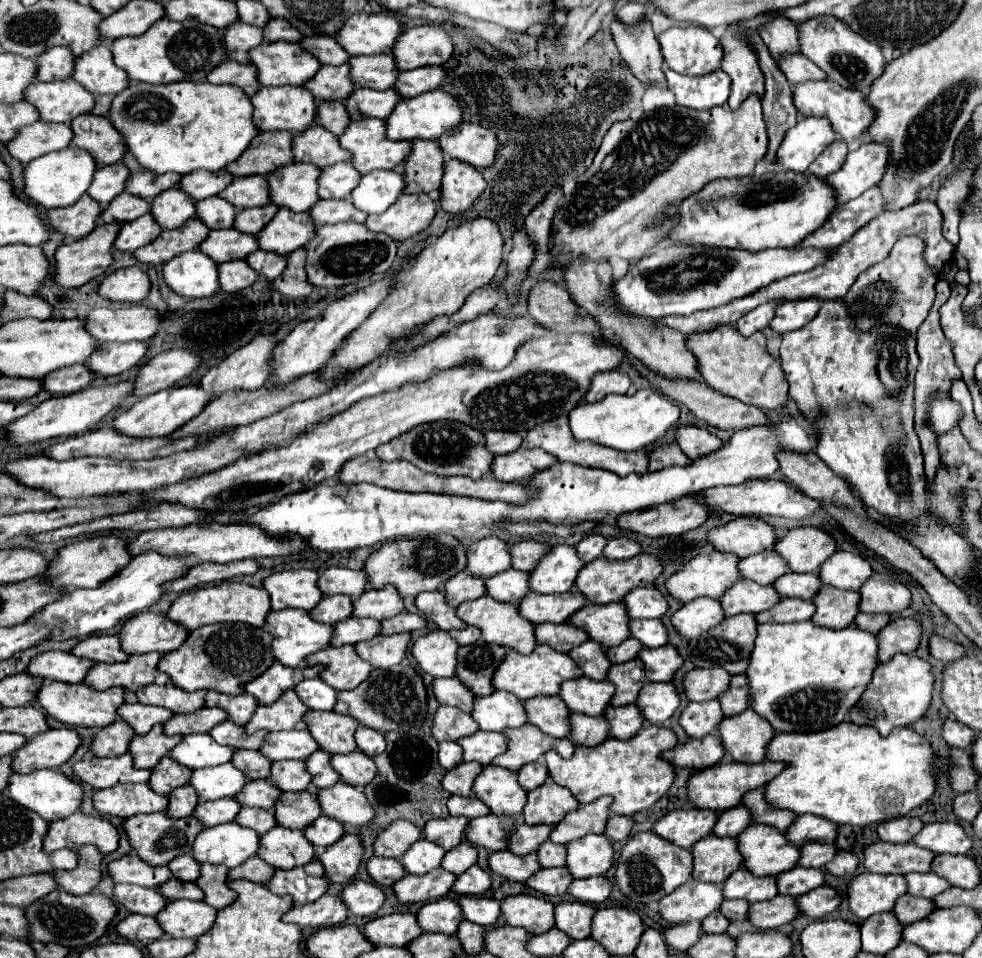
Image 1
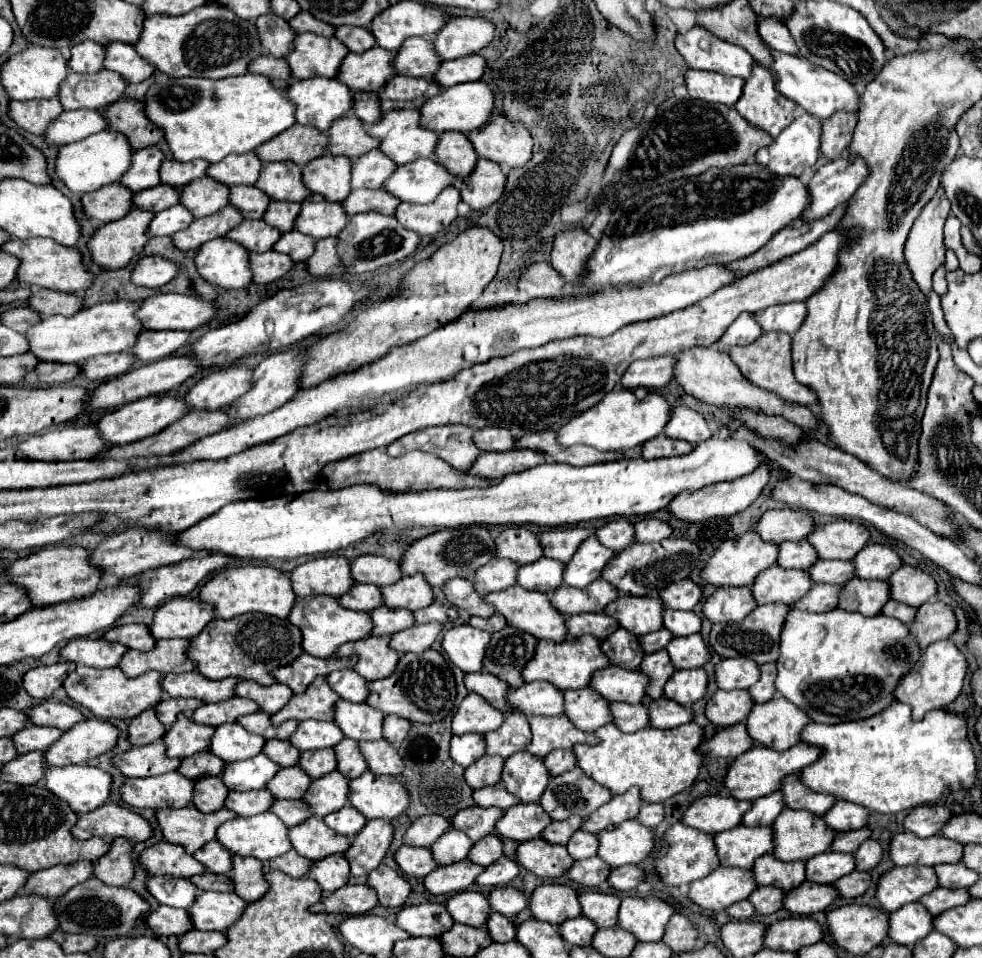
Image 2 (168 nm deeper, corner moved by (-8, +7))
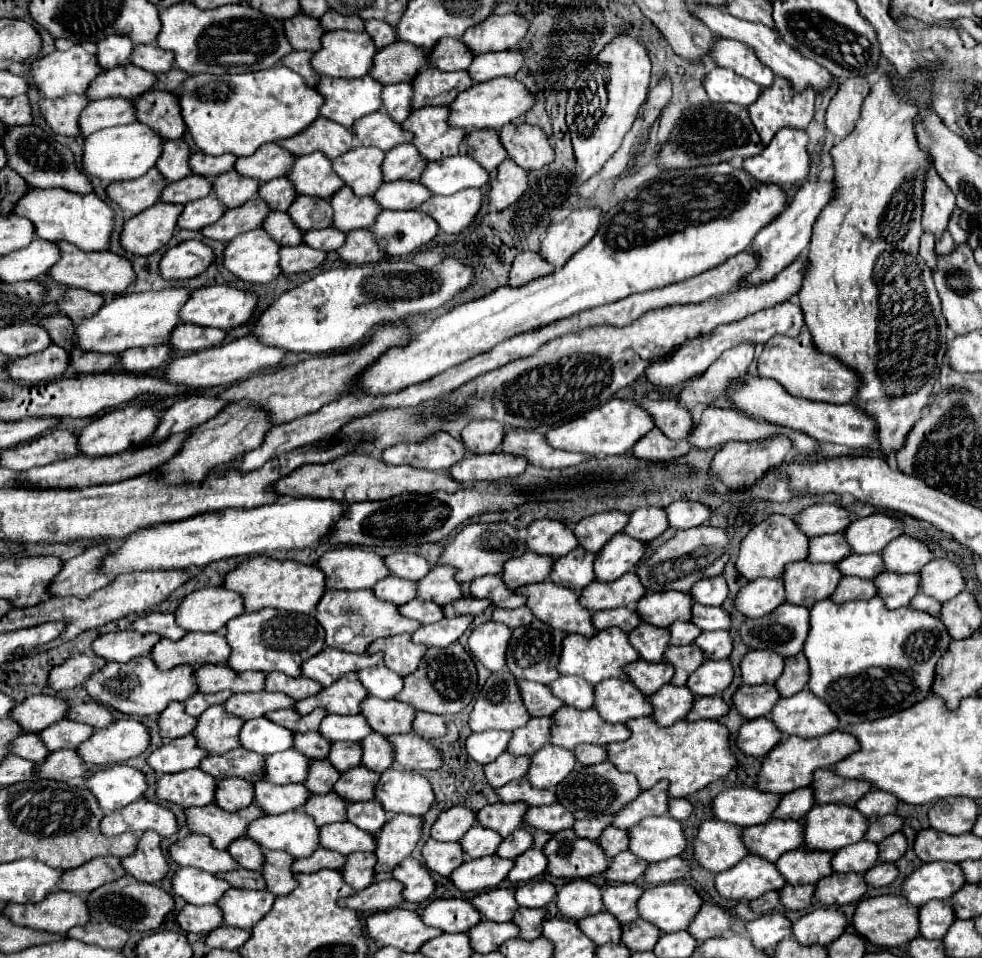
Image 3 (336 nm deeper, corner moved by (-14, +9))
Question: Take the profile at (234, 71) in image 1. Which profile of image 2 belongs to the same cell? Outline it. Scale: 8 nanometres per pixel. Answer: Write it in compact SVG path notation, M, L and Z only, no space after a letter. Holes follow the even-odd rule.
M260 55L256 57L256 61L252 61L252 65L248 65L248 71L268 77L272 85L276 85L276 89L286 89L290 85L290 69L284 59L276 59L272 55Z

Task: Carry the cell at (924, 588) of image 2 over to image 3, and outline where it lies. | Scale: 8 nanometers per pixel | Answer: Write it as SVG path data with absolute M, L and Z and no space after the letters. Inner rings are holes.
M936 559L928 563L920 571L920 577L922 577L922 593L942 603L966 589L962 569L948 559Z

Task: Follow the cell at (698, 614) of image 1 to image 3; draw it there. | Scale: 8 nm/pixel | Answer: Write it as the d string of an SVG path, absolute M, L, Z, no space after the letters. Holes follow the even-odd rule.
M754 579L740 589L736 597L736 609L748 619L768 615L786 601L782 579Z

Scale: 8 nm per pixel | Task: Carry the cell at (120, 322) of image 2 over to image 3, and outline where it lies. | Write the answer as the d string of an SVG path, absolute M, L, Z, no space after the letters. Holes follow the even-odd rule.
M166 287L160 291L144 291L144 293L128 293L114 297L114 301L106 303L102 311L94 317L82 319L76 323L76 347L98 351L98 353L114 353L120 355L130 347L148 347L162 345L170 341L174 327L180 323L180 307L190 299L192 289L188 287Z

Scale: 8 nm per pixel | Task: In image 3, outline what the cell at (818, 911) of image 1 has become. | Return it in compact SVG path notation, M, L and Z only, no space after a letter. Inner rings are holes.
M876 863L870 871L864 873L864 879L870 887L884 887L890 885L898 877L898 867L894 863Z

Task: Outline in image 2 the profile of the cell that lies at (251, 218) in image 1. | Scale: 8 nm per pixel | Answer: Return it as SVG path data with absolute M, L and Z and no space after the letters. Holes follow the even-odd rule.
M272 201L272 205L268 205L268 213L264 213L264 221L276 229L280 229L282 233L292 229L292 223L296 219L300 211L300 203L290 203L290 201Z

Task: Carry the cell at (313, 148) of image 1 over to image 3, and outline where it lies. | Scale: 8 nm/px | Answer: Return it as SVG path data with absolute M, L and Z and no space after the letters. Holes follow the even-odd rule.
M376 111L366 115L354 123L354 135L360 145L378 147L382 151L390 151L396 145L410 143L414 135L406 131L400 123L394 123L386 111Z

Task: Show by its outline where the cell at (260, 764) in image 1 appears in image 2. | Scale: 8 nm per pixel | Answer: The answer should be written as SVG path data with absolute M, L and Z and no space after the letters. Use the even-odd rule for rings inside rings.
M270 739L264 745L264 755L270 757L272 761L276 761L280 767L290 767L298 763L300 751L296 747L292 747L288 741L280 741L280 739Z

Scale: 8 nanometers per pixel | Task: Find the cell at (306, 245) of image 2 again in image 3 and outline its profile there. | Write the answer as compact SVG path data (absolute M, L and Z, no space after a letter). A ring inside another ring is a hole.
M328 227L328 229L320 229L320 231L306 231L304 233L304 243L314 247L314 249L322 249L322 251L340 249L344 239L346 239L346 233L338 231L336 227Z

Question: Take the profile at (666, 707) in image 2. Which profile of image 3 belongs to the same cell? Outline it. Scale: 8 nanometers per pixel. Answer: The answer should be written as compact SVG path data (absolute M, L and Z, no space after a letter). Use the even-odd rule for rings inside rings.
M718 695L718 697L698 697L694 701L694 709L688 713L688 721L698 719L718 719L730 711L730 705Z

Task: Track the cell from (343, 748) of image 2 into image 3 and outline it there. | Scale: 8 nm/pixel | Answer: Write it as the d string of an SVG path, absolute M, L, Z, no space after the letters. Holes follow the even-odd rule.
M372 733L362 741L364 767L384 767L384 769L372 769L372 771L386 771L394 761L394 745L388 741L386 735Z

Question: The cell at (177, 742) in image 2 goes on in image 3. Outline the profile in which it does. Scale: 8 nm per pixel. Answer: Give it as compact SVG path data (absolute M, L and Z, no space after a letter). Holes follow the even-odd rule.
M214 705L198 717L194 737L198 739L198 745L208 753L224 755L226 751L240 747L238 731L242 729L242 723L244 719L230 715L224 705Z

